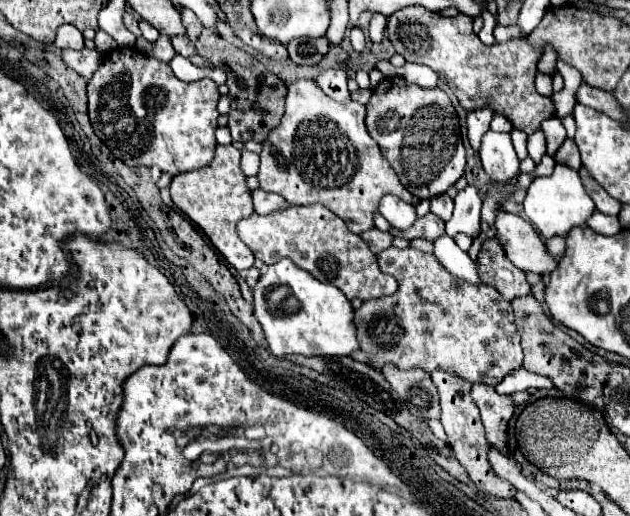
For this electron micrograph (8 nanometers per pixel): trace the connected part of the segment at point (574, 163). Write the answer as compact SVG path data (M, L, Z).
M566 138L566 140L564 140L564 144L558 148L558 152L556 152L554 160L556 160L558 164L570 166L570 168L574 168L574 170L580 170L580 168L582 168L578 146L576 146L570 138Z

